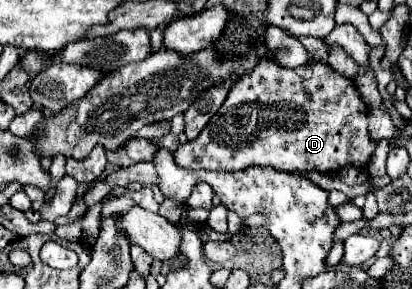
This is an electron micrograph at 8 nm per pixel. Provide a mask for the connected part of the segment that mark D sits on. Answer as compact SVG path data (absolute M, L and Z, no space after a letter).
M263 57L263 59L257 61L257 65L251 69L251 73L241 75L241 77L233 83L233 87L231 87L231 91L229 91L225 103L221 105L219 113L215 113L215 117L211 117L211 121L205 125L203 133L199 133L199 137L197 137L195 141L187 141L187 143L183 143L183 145L175 151L175 161L177 161L177 165L181 165L181 167L185 167L185 169L209 169L209 171L241 171L241 169L247 169L247 167L251 167L251 165L261 165L261 167L271 165L273 169L277 169L277 171L287 171L287 173L291 173L291 171L337 173L337 171L341 171L343 167L349 167L349 165L353 165L353 167L363 167L363 165L369 163L369 159L371 159L371 155L373 155L373 151L375 151L375 147L377 147L377 141L373 141L371 135L369 135L367 117L369 117L369 107L365 105L365 101L361 99L359 91L355 89L355 83L353 83L351 79L339 75L337 71L333 71L331 65L309 61L307 65L289 69L289 67L279 65L279 63L273 61L273 59Z

